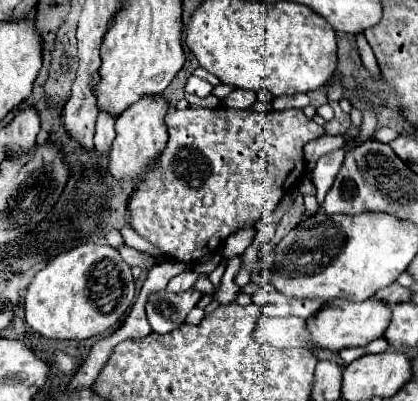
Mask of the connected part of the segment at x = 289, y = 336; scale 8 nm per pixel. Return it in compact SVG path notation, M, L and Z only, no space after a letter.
M262 315L254 329L254 339L258 343L266 343L272 347L306 347L314 349L314 345L308 343L308 331L306 323L298 317L284 317L274 319L268 315Z

